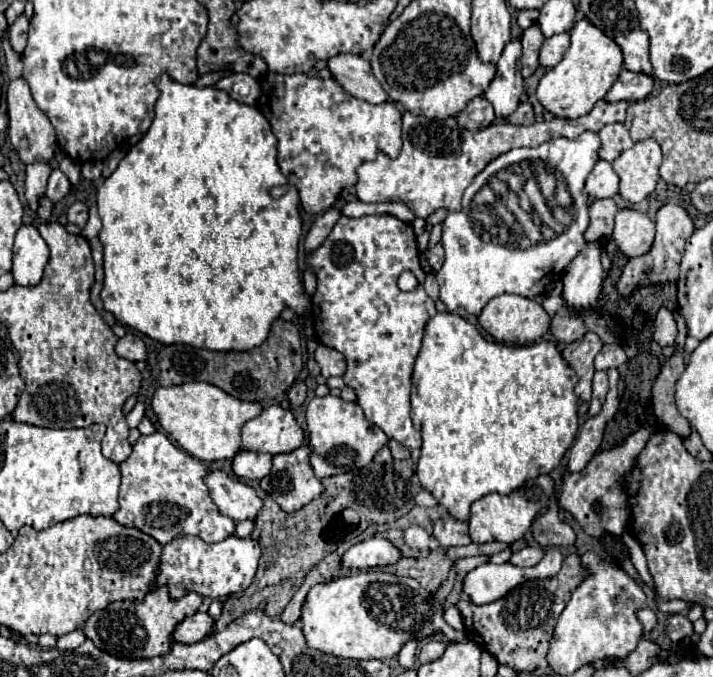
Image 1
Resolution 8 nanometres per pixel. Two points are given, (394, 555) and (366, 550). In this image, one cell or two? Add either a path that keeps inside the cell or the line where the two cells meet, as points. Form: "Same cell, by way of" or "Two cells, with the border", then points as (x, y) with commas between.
Same cell, by way of (380, 549)

